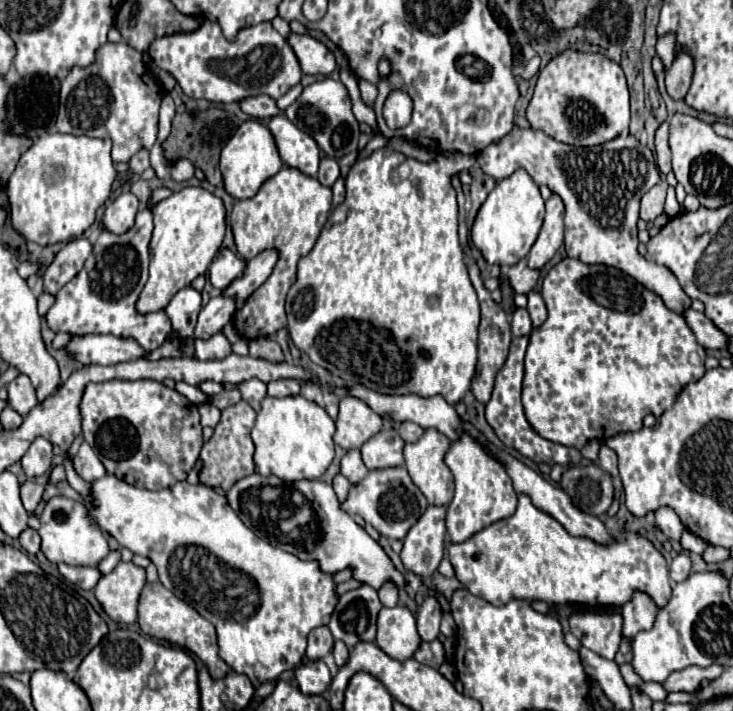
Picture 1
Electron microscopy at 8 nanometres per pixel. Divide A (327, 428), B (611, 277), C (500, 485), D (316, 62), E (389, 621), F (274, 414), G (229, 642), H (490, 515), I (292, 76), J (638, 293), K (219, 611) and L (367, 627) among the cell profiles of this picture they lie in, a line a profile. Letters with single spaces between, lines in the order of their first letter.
A F
B J
C H
D
E
G K
I
L

